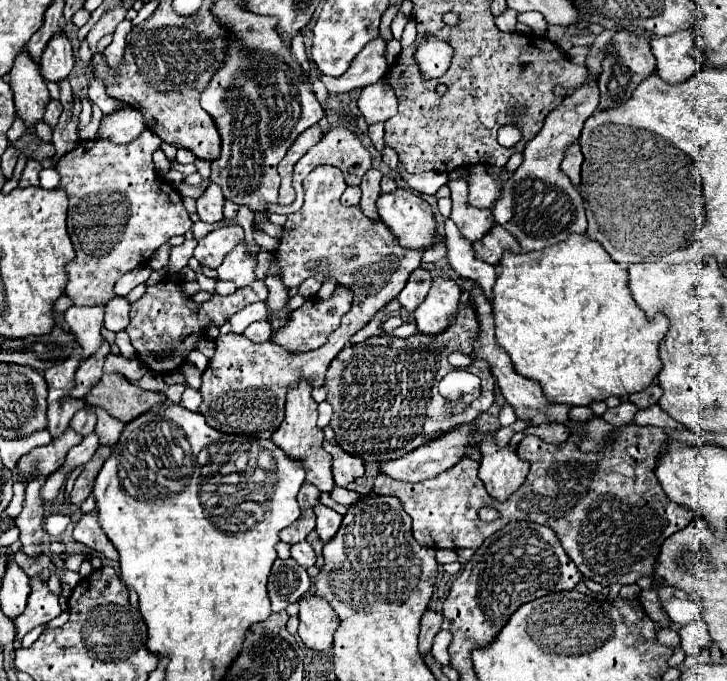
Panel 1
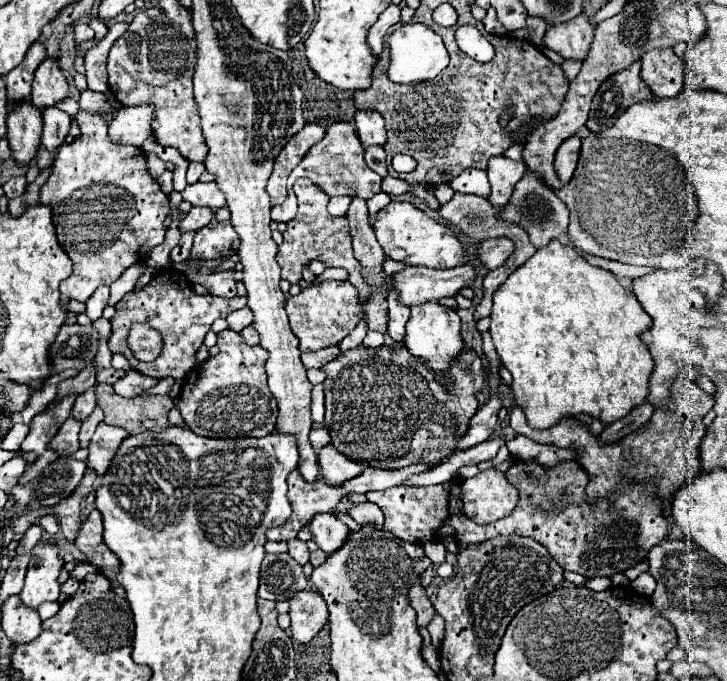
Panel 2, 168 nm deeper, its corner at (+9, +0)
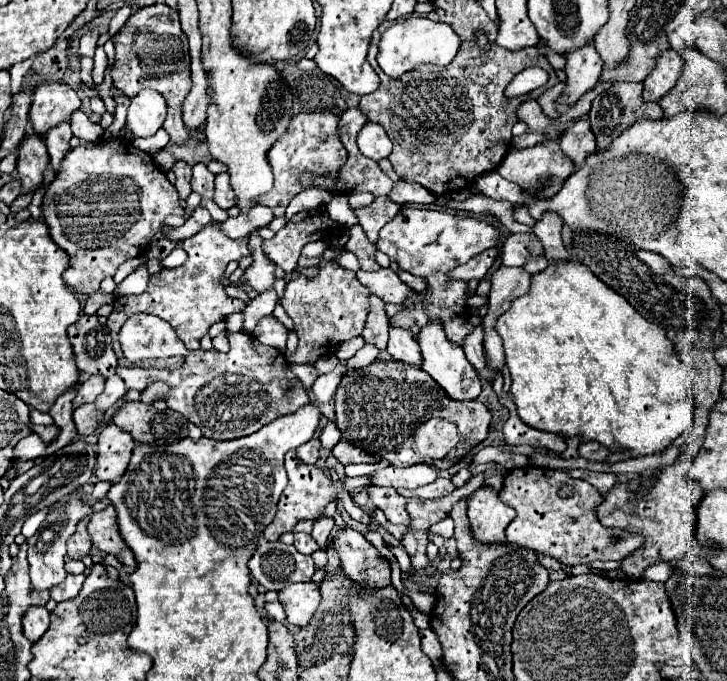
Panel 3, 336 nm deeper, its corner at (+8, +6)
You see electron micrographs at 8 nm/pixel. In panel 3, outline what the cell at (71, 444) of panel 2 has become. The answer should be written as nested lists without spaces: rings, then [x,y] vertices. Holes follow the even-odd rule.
[[[87,403],[87,405],[81,405],[79,409],[73,411],[73,421],[75,421],[75,427],[77,427],[77,433],[79,435],[91,435],[97,427],[97,423],[101,421],[103,413],[95,411],[95,405],[93,403]]]

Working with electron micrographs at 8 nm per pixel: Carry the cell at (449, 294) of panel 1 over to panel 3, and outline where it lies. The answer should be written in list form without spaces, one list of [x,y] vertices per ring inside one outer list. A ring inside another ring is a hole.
[[[433,319],[427,325],[423,325],[419,335],[417,335],[417,343],[421,347],[421,357],[423,357],[423,365],[421,367],[445,389],[445,393],[451,399],[465,401],[465,399],[477,399],[481,395],[481,381],[477,377],[475,367],[467,361],[467,357],[463,353],[463,347],[447,339],[443,321]]]

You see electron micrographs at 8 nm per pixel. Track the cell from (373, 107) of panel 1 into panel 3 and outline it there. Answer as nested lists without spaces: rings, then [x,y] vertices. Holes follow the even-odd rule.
[[[367,121],[357,135],[357,145],[361,153],[373,161],[389,157],[391,153],[391,139],[387,137],[385,129],[379,123]]]

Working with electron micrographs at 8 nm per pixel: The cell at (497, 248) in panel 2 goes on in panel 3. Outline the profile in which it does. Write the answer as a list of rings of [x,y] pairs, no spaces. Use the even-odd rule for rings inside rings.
[[[511,233],[501,245],[501,263],[503,265],[525,265],[525,257],[529,253],[541,253],[543,247],[535,235],[529,233]]]

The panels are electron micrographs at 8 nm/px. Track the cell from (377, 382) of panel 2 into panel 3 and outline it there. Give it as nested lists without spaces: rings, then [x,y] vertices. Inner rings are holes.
[[[395,359],[373,361],[363,369],[349,369],[337,391],[335,391],[335,421],[345,441],[351,445],[371,453],[375,459],[385,459],[395,467],[407,467],[415,463],[435,463],[441,461],[441,469],[447,469],[451,463],[445,463],[447,455],[455,453],[455,449],[463,449],[463,455],[487,439],[491,413],[481,401],[455,401],[447,397],[447,393],[435,385],[429,373],[425,373],[417,365],[409,365]]]

